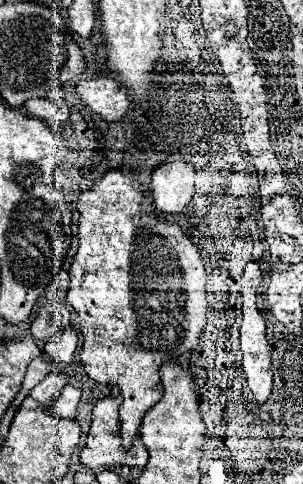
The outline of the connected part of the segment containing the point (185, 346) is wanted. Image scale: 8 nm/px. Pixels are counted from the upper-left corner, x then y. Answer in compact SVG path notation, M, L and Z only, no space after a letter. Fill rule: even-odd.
M108 171L98 183L78 197L80 249L70 267L67 292L67 299L78 315L82 333L80 359L86 375L94 381L116 381L114 387L120 389L120 427L122 445L126 449L130 449L138 437L144 413L162 399L162 383L158 377L160 365L170 359L190 357L192 349L200 347L200 335L210 313L208 297L204 297L206 267L200 251L186 237L180 225L156 219L142 209L146 191L148 189L132 175L124 175L124 171Z

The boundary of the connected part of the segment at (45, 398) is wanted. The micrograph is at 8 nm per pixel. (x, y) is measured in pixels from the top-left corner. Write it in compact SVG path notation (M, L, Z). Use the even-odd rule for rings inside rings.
M52 371L28 395L32 399L36 399L38 403L42 403L42 405L50 405L52 399L60 393L60 389L64 385L66 385L66 375L64 373L58 373L58 371Z

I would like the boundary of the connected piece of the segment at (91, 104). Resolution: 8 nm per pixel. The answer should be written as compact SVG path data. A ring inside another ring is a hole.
M110 77L86 79L76 85L82 103L106 121L118 121L130 107L130 99L122 83Z

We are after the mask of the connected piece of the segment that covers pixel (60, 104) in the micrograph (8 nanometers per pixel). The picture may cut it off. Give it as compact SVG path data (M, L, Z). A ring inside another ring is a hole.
M30 99L24 103L26 111L42 121L50 121L55 125L63 124L70 117L70 107L66 101L50 101L50 99Z

